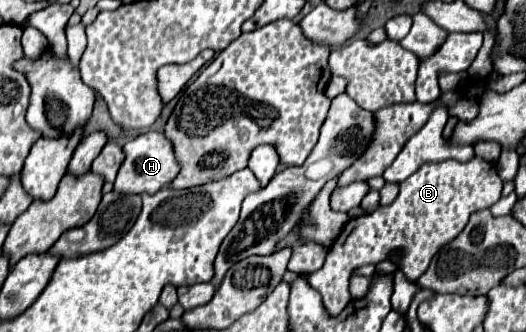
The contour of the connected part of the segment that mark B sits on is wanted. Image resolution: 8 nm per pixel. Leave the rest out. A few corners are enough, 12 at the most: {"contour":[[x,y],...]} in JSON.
{"contour":[[483,158],[423,164],[389,206],[353,218],[307,282],[329,316],[355,264],[401,250],[417,282],[501,194]]}

